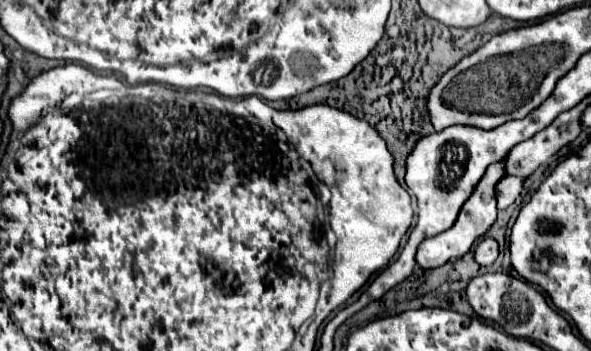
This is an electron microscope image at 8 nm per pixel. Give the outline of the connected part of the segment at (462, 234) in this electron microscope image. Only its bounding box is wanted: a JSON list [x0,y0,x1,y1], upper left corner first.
[415,161,503,269]

